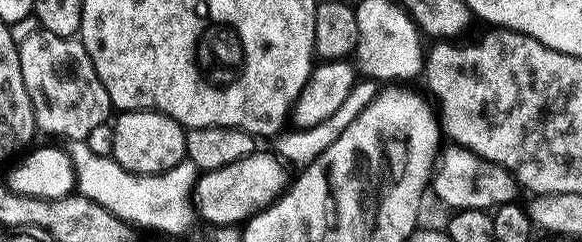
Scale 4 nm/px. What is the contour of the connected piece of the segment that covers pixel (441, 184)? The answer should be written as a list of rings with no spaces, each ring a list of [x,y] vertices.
[[[448,145],[442,151],[433,171],[433,194],[441,201],[456,210],[494,211],[497,206],[516,201],[517,181],[513,173],[501,164],[493,164],[481,156],[477,156],[464,146]]]

